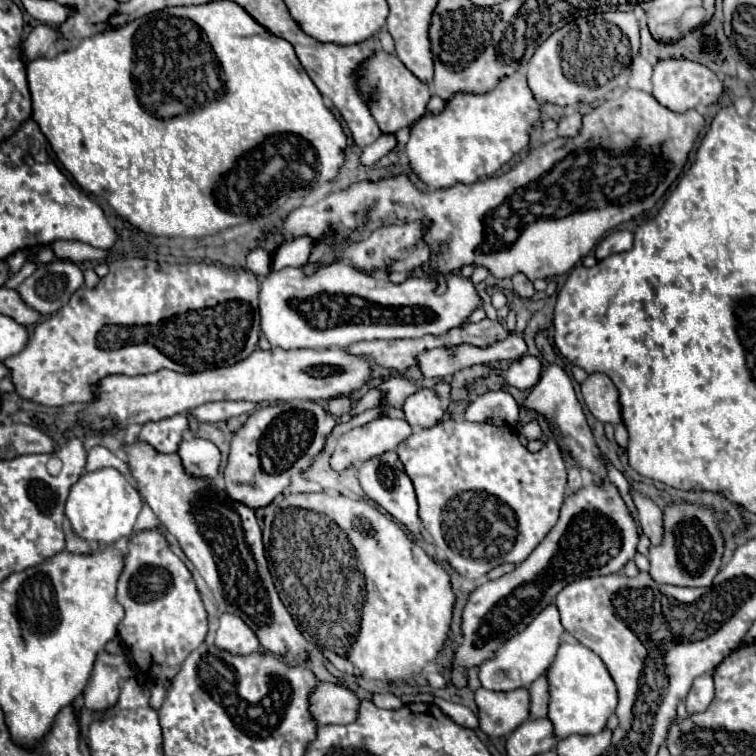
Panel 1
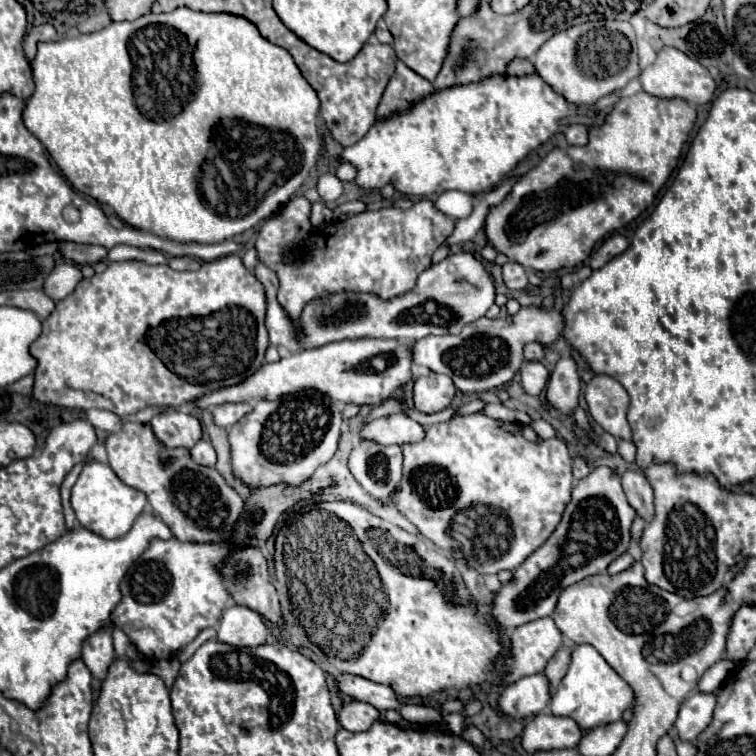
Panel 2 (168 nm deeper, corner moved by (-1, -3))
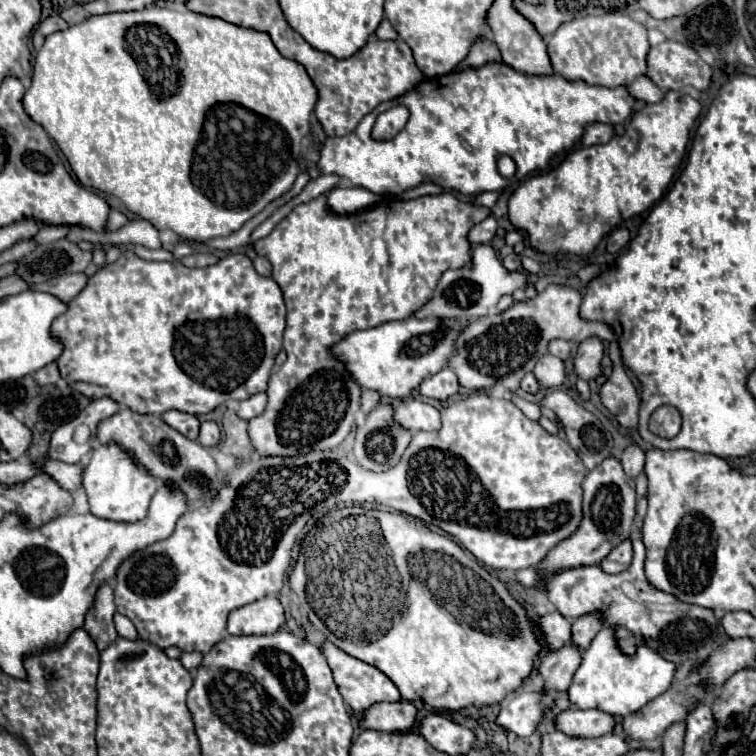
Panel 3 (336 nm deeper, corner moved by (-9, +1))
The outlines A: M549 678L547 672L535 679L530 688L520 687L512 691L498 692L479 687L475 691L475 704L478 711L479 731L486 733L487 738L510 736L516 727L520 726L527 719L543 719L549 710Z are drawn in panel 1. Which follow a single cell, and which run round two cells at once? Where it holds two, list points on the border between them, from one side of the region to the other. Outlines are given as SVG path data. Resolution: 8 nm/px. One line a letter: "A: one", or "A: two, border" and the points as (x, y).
A: two, border (529, 688), (530, 703), (529, 717)

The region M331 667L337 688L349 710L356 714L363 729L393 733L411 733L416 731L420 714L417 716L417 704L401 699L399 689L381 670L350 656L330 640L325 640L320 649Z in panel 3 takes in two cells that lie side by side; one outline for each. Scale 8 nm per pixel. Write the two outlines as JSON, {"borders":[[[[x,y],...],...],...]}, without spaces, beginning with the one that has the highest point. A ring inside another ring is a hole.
{"borders":[[[[325,640],[323,646],[320,649],[331,667],[333,673],[333,678],[337,688],[343,697],[349,710],[356,714],[356,716],[361,716],[364,714],[368,708],[374,706],[377,703],[383,702],[398,702],[401,699],[399,689],[388,676],[385,676],[381,670],[358,660],[353,656],[350,656],[344,650],[341,650],[338,646],[335,646],[330,640]]],[[[403,699],[377,703],[359,716],[360,726],[383,732],[411,733],[417,730],[420,718],[415,707],[418,707],[417,704]]]]}

